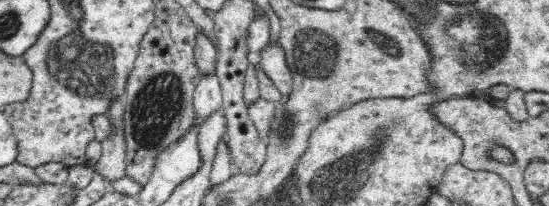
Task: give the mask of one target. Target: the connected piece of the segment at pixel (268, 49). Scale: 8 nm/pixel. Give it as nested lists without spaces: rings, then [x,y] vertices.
[[[280,42],[269,43],[260,54],[261,71],[270,78],[283,96],[290,95],[294,81]]]

